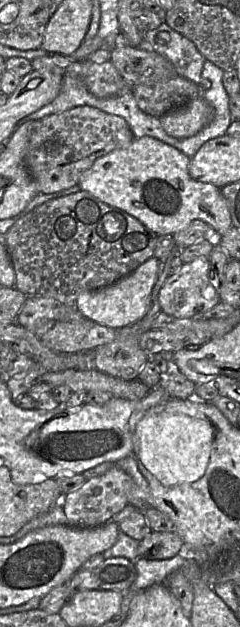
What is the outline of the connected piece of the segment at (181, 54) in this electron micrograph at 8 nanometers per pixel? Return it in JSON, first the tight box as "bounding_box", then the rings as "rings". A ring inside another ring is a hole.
{"bounding_box":[140,21,206,85],"rings":[[[163,21],[156,29],[148,31],[140,46],[163,56],[174,66],[179,75],[199,85],[206,59],[191,40],[173,30],[166,22]],[[161,32],[170,35],[167,46],[161,46],[156,42],[156,37]]]}

